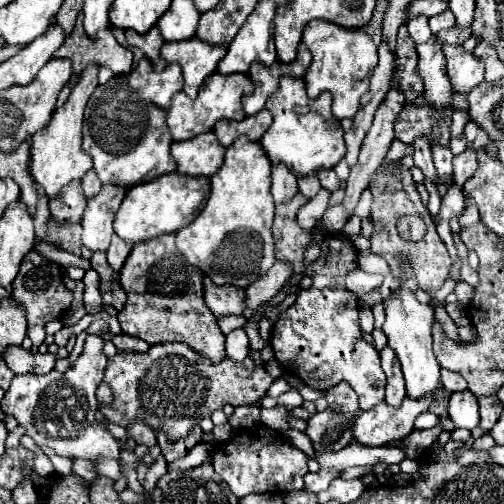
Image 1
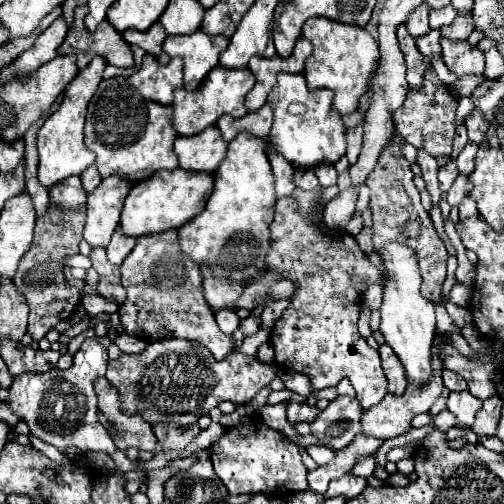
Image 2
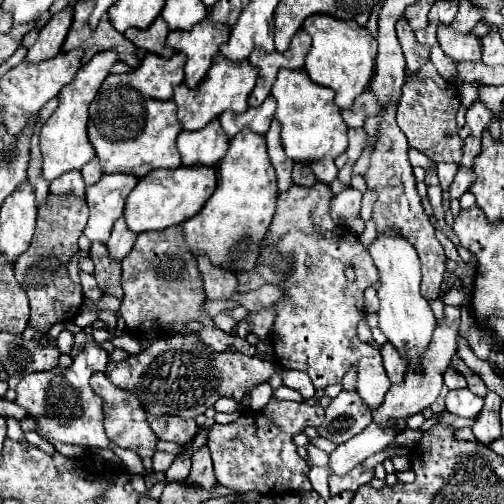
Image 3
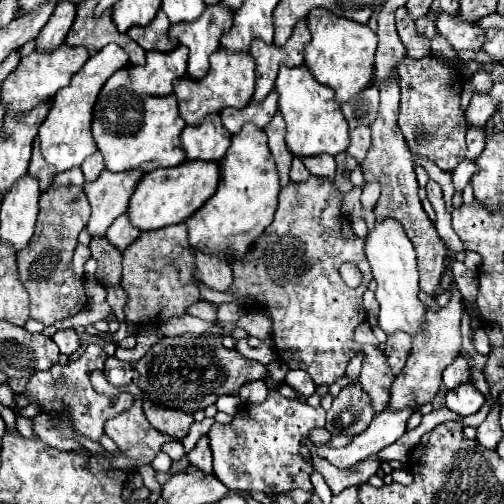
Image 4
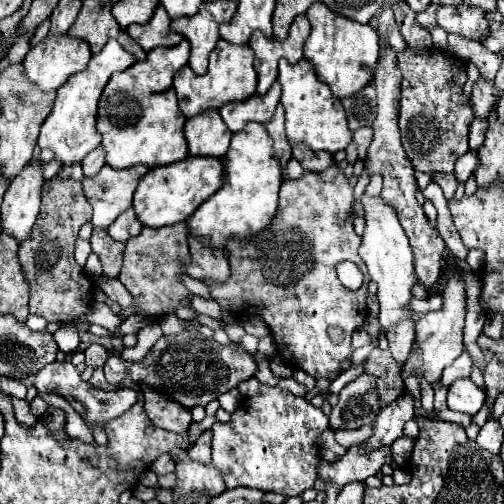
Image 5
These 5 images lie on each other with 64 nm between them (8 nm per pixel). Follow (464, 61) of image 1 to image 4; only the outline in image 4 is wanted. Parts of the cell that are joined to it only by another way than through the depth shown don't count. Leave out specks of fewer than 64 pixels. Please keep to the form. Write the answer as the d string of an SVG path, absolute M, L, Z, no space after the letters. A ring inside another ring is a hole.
M438 14L436 18L438 32L444 34L452 48L464 50L464 48L482 48L486 40L486 32L476 22L466 22L460 18L460 14Z

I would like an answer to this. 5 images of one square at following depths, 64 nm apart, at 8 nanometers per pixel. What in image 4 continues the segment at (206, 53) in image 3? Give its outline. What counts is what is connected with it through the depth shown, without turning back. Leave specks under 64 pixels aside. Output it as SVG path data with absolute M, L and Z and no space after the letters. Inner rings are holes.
M212 4L204 8L204 14L194 22L178 22L170 26L170 36L174 36L180 44L188 46L188 74L192 78L206 76L210 62L208 56L218 50L220 36L230 30L232 12L222 4Z

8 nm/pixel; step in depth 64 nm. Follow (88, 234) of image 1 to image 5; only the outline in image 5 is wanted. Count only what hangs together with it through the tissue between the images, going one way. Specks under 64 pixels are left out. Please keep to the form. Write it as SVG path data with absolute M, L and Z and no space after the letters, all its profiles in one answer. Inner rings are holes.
M136 164L124 170L112 166L102 166L102 170L92 178L82 178L82 190L94 208L92 224L106 228L124 210L132 206L132 194L138 180L150 170L146 164Z

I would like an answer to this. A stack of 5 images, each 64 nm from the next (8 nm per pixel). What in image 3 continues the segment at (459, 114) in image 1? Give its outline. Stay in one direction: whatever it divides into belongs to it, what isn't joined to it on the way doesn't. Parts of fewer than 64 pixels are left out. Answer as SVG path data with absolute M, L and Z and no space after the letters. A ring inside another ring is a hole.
M464 82L464 84L460 86L460 98L462 98L462 104L464 104L464 106L470 106L470 104L478 98L478 92L480 92L482 86L484 86L482 82L472 82L472 84Z

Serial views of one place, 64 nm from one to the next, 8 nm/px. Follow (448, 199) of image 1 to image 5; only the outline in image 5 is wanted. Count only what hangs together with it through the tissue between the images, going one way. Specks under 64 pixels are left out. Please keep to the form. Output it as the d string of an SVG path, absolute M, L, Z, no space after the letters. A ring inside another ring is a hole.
M470 150L470 152L466 152L464 156L460 156L460 158L456 160L454 174L456 174L458 182L466 182L466 180L474 174L476 168L478 168L478 154L476 154L474 150Z

